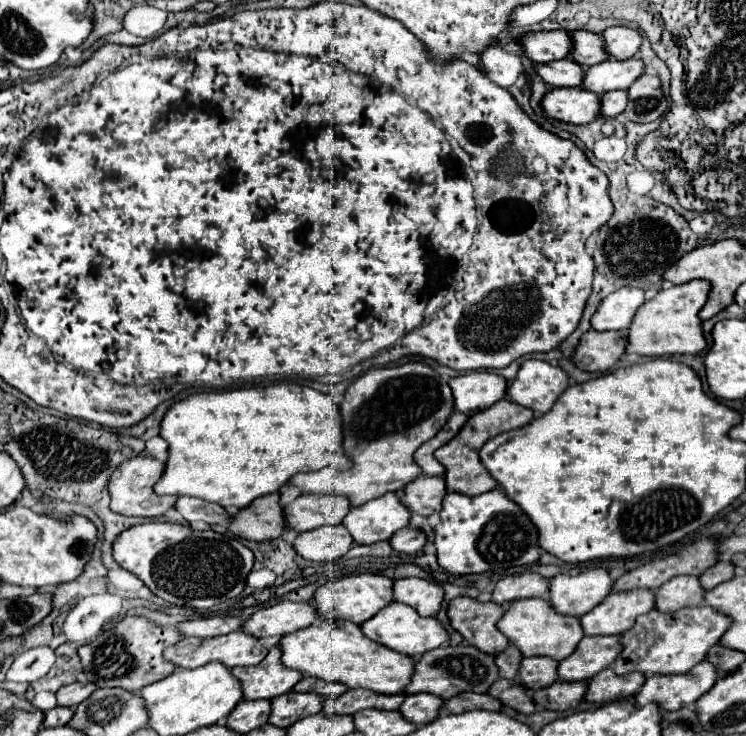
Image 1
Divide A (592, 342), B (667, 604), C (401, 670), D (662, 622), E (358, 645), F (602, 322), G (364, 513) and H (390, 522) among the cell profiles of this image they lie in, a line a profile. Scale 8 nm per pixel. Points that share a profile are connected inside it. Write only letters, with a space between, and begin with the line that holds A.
A
B
C E
D
F
G H

